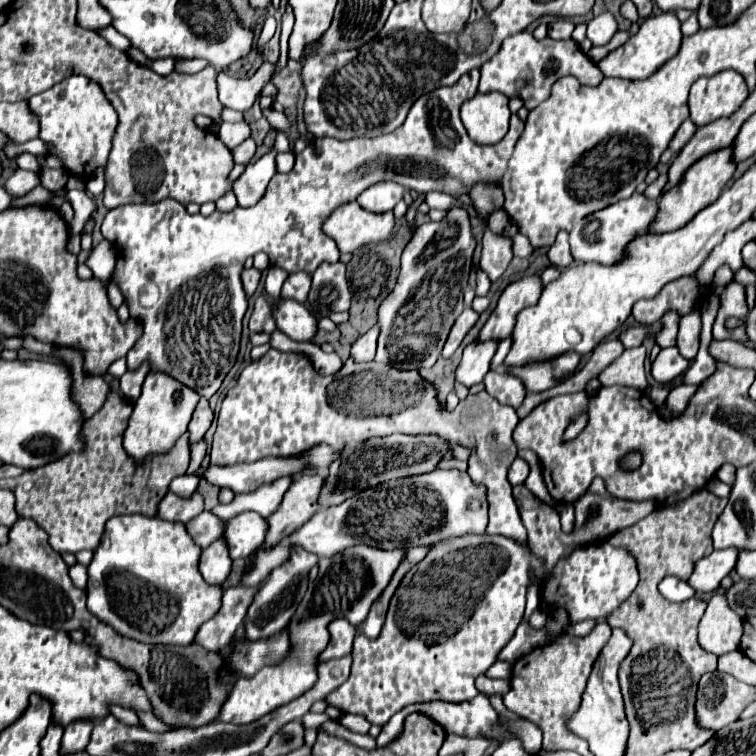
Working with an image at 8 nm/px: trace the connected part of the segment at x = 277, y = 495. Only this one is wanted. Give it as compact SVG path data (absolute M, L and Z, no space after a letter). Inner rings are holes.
M282 476L280 480L260 484L260 488L256 488L256 492L234 494L234 500L230 504L218 504L212 512L222 520L230 520L232 516L238 516L248 510L260 512L264 518L268 518L280 506L280 498L284 498L284 492L288 492L290 484L292 484L292 478Z

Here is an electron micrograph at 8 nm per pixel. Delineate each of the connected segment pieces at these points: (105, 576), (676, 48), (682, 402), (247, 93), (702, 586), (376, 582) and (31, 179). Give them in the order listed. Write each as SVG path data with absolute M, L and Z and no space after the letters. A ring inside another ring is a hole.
M140 514L114 516L106 522L100 546L94 550L94 558L88 566L88 610L112 626L122 636L144 644L180 644L186 646L194 640L200 624L210 620L220 608L222 586L208 584L198 570L202 548L192 540L184 524L166 522L160 518L148 518Z
M662 12L658 16L648 16L642 24L640 30L630 36L624 45L604 56L600 60L598 68L604 72L606 78L628 78L628 80L640 80L652 76L660 66L664 66L676 52L680 52L682 44L682 30L680 30L680 20L676 18L674 12Z
M684 384L674 386L674 388L670 390L668 398L666 398L668 408L670 408L670 410L674 408L674 412L682 414L684 408L686 408L686 404L688 404L688 400L690 400L690 396L694 394L694 390L696 390L696 386L684 386Z
M264 62L252 78L232 78L220 72L218 74L220 102L232 110L240 110L240 112L250 110L250 106L260 98L262 88L270 82L272 72L274 72L272 62Z
M714 550L710 556L696 562L692 576L688 578L690 586L698 592L714 592L720 586L720 580L728 576L738 560L738 550Z
M354 546L332 558L320 558L320 576L314 584L310 584L304 600L300 602L296 614L288 624L294 654L276 668L262 668L254 678L240 678L228 694L216 720L250 724L312 688L316 682L318 654L326 648L330 640L326 626L336 618L346 618L352 626L360 626L372 602L386 588L402 556L404 550L376 550L370 546Z
M16 170L8 180L6 180L6 190L12 194L28 194L34 186L40 186L40 172L26 172L26 170Z

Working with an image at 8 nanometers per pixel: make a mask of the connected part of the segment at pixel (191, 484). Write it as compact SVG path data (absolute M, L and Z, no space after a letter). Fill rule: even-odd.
M182 474L176 480L172 480L170 490L182 498L190 498L196 490L196 474Z

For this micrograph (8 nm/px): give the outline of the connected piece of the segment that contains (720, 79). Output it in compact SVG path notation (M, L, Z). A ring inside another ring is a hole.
M734 70L720 76L700 78L690 88L690 118L700 128L712 120L732 116L748 98L744 78Z

